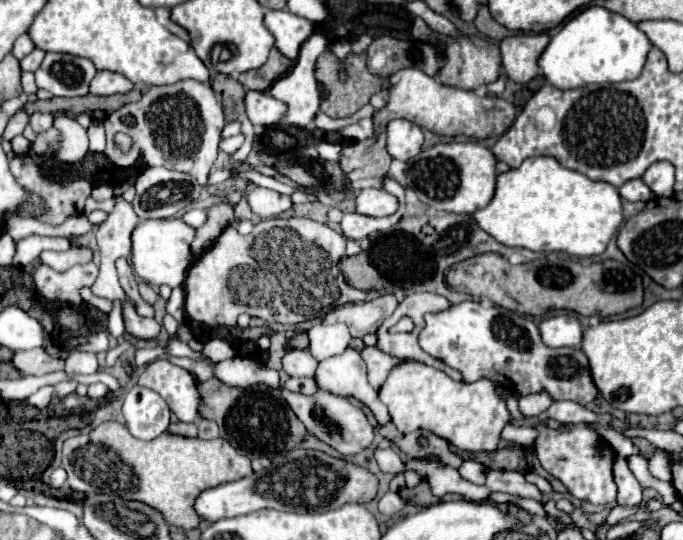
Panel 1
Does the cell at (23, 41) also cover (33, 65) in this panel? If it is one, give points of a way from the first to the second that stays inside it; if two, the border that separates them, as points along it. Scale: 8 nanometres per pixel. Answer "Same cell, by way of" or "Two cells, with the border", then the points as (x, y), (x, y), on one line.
Two cells, with the border (20, 61), (22, 61), (26, 56), (28, 56), (28, 54), (31, 54), (36, 48)

